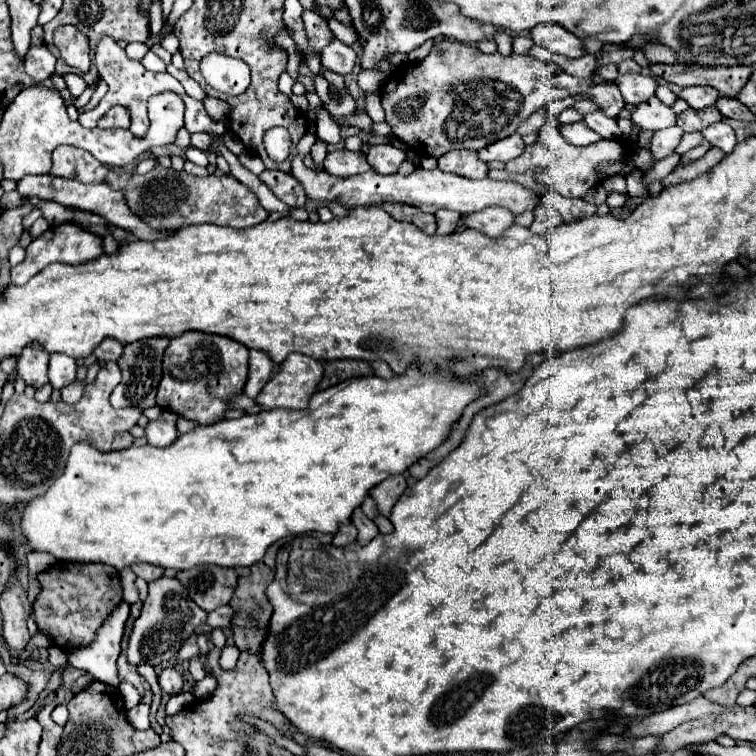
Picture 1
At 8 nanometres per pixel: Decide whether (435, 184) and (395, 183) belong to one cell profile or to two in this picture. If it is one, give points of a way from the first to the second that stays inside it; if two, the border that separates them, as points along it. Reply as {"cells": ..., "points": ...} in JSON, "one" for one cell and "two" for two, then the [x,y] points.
{"cells":"one","points":[[415,184]]}

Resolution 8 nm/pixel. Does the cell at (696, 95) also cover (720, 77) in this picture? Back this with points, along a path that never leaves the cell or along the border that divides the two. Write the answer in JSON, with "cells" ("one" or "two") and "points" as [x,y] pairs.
{"cells":"two","points":[[682,88],[697,85],[709,86],[715,88],[718,92],[720,92],[721,96]]}

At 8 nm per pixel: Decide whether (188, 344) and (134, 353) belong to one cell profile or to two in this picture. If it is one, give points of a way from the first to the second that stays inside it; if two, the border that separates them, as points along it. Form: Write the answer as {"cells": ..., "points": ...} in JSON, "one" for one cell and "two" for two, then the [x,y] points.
{"cells":"two","points":[[156,405],[157,389],[160,385],[160,380],[163,376],[163,357],[166,348],[170,343],[170,339]]}

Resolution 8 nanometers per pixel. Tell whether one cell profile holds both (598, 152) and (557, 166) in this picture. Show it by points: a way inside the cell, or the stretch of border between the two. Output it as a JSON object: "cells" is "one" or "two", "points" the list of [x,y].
{"cells":"one","points":[[560,168]]}

